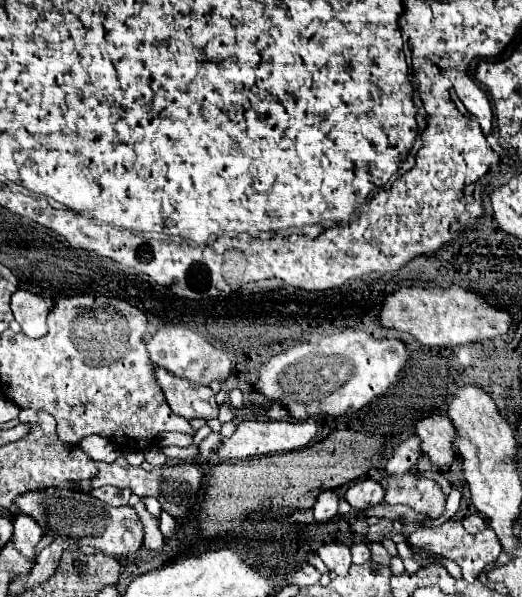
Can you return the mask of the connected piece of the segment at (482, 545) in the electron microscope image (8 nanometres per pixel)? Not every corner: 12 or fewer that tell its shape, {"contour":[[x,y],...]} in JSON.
{"contour":[[460,521],[418,529],[408,541],[456,561],[474,581],[502,551],[490,527]]}

